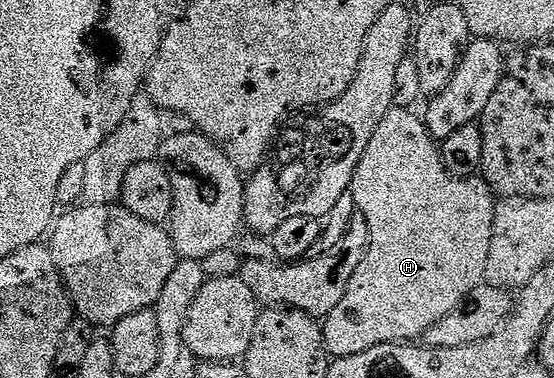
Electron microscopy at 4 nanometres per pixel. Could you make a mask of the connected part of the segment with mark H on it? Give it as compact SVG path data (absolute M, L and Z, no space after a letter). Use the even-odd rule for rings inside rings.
M395 108L390 110L388 116L384 116L384 120L380 120L380 128L376 128L376 132L372 132L372 140L368 140L368 148L364 148L364 156L360 156L354 169L349 192L354 197L357 213L362 214L364 220L368 220L370 243L366 249L364 260L360 260L360 268L356 268L356 272L344 292L344 300L340 300L340 304L336 304L336 308L332 308L330 315L321 323L322 340L326 344L327 355L331 359L356 356L368 348L379 346L385 342L409 343L411 340L421 339L426 330L432 328L432 324L436 324L436 320L440 320L452 311L459 309L466 301L467 296L476 287L483 285L488 268L488 248L492 244L496 195L491 190L490 185L481 177L457 178L447 172L444 168L439 143L430 135L430 129L426 126L425 121L419 115L417 118L414 113L413 109L400 110Z

